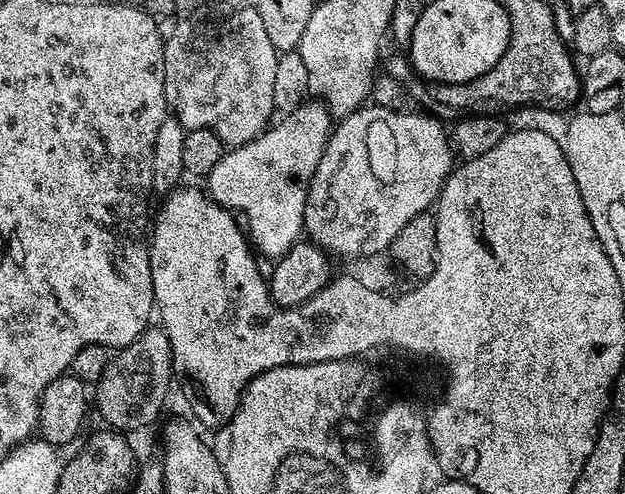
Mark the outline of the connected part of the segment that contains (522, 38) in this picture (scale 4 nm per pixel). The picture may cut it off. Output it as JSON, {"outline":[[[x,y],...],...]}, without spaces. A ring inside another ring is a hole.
{"outline":[[[526,30],[523,34],[510,34],[510,43],[504,52],[504,56],[500,56],[500,60],[496,60],[496,64],[488,72],[484,72],[484,77],[490,78],[514,78],[514,90],[518,90],[520,98],[516,100],[517,106],[522,106],[522,100],[536,100],[536,106],[551,108],[567,108],[574,101],[580,98],[580,74],[574,71],[575,59],[572,57],[571,51],[562,43],[562,34],[558,30],[548,32],[547,30]]]}

